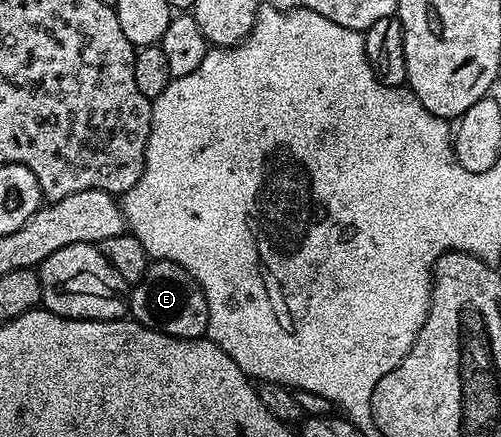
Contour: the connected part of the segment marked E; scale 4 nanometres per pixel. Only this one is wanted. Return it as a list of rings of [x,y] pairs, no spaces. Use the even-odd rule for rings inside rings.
[[[154,260],[141,281],[132,286],[129,294],[129,313],[132,320],[148,329],[158,329],[172,337],[188,341],[204,338],[209,331],[209,308],[199,283],[179,263]]]

